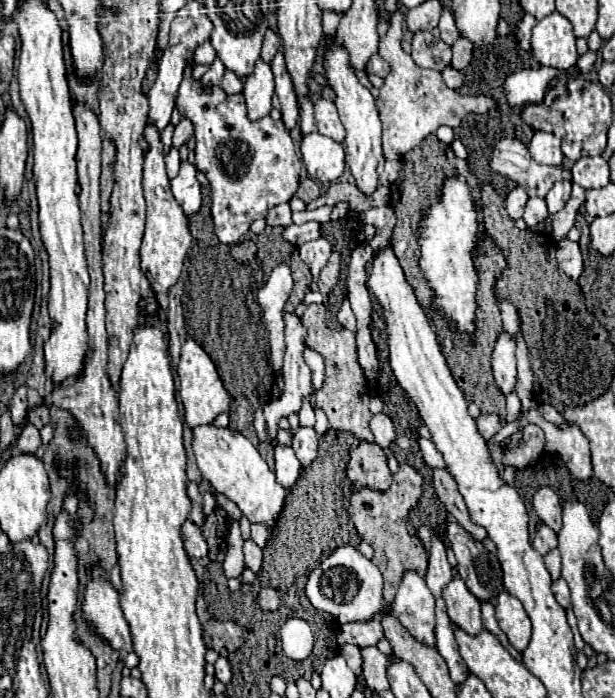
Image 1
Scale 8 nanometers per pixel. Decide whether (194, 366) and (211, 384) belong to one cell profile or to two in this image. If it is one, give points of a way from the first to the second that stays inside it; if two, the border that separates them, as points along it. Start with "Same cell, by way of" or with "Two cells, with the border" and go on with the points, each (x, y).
Same cell, by way of (200, 363)

